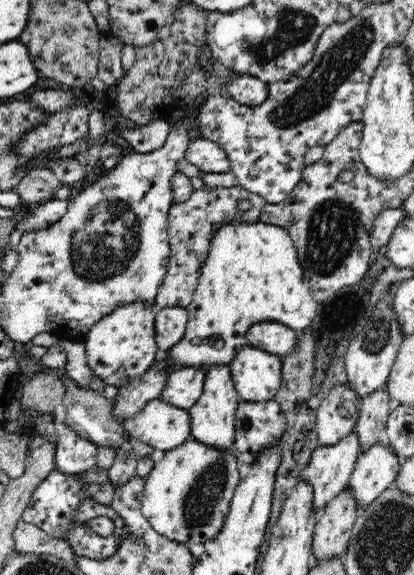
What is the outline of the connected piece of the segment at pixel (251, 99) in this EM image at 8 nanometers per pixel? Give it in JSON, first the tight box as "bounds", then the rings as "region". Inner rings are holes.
{"bounds":[226,74,270,108],"region":[[[244,74],[232,77],[230,83],[226,84],[226,92],[226,95],[237,103],[250,108],[266,103],[270,97],[269,84]]]}

